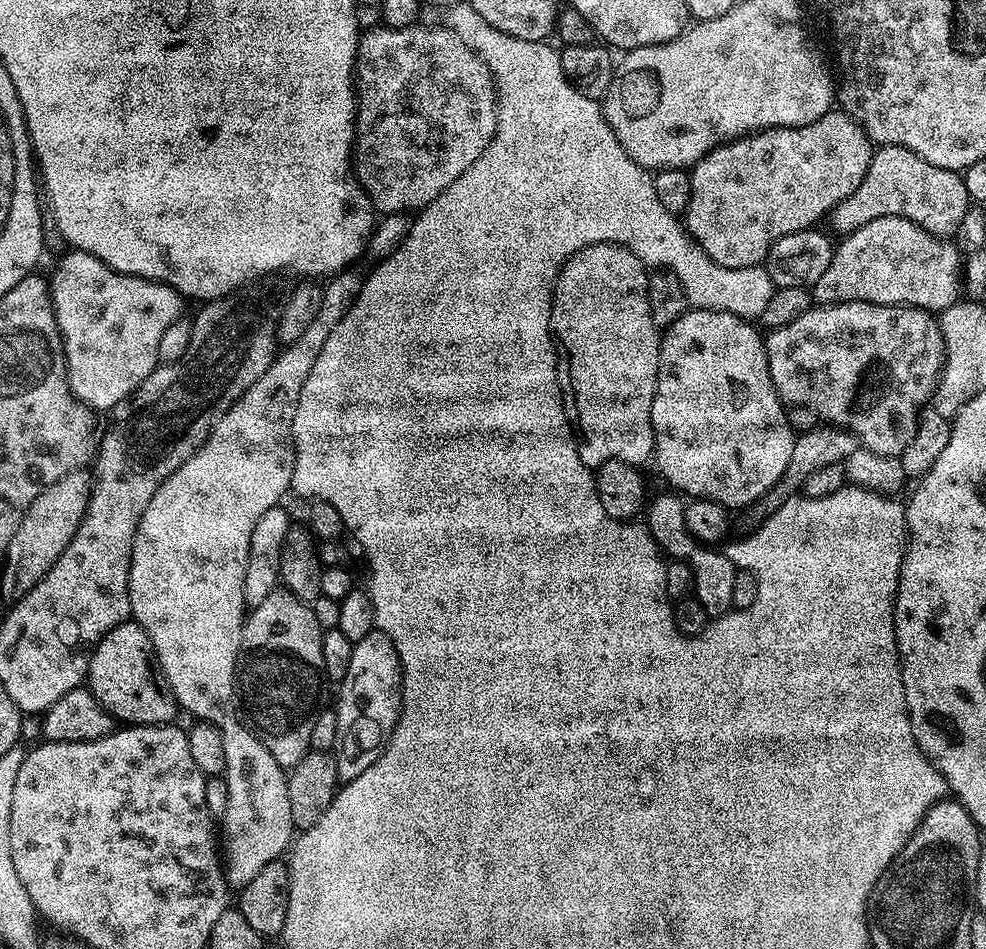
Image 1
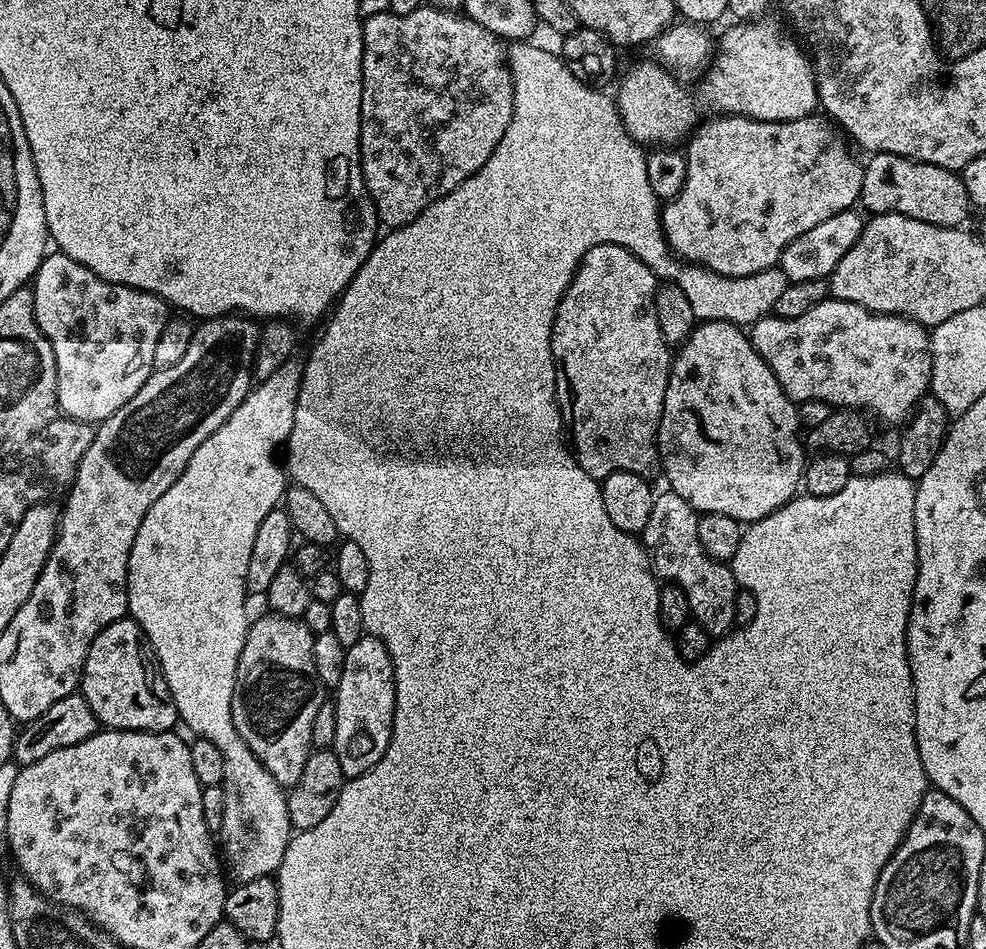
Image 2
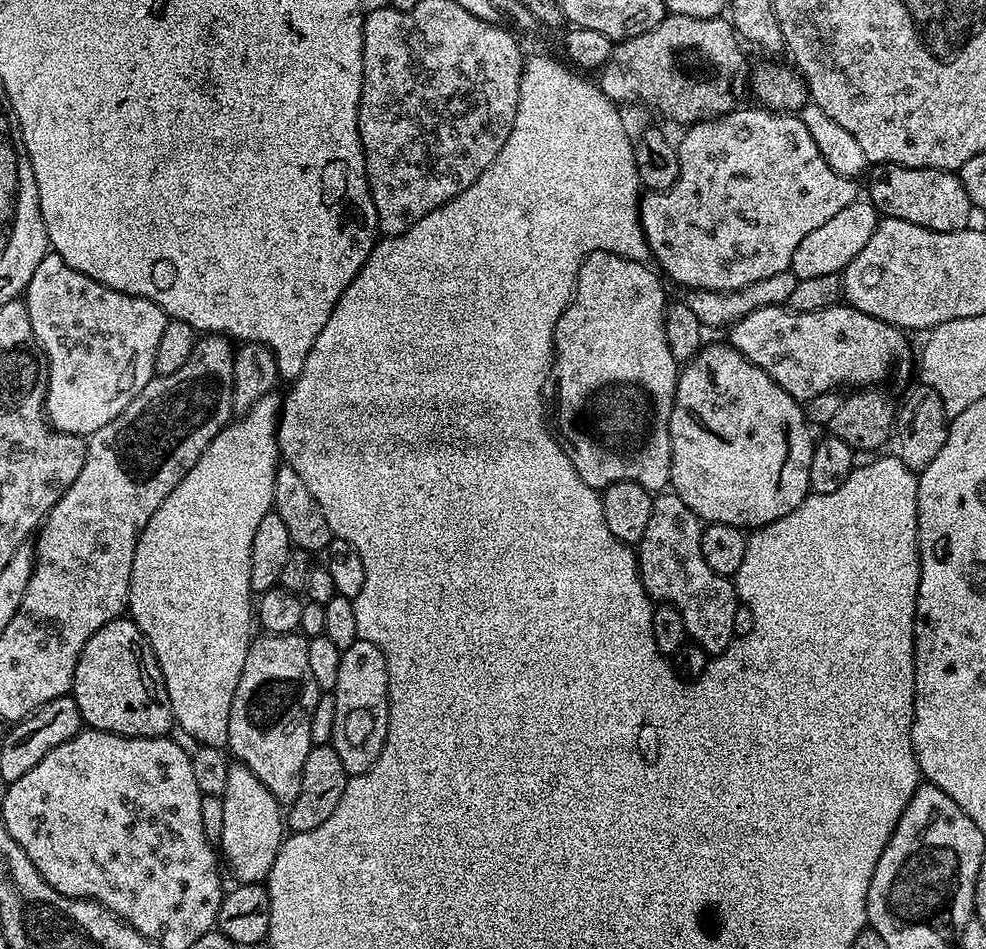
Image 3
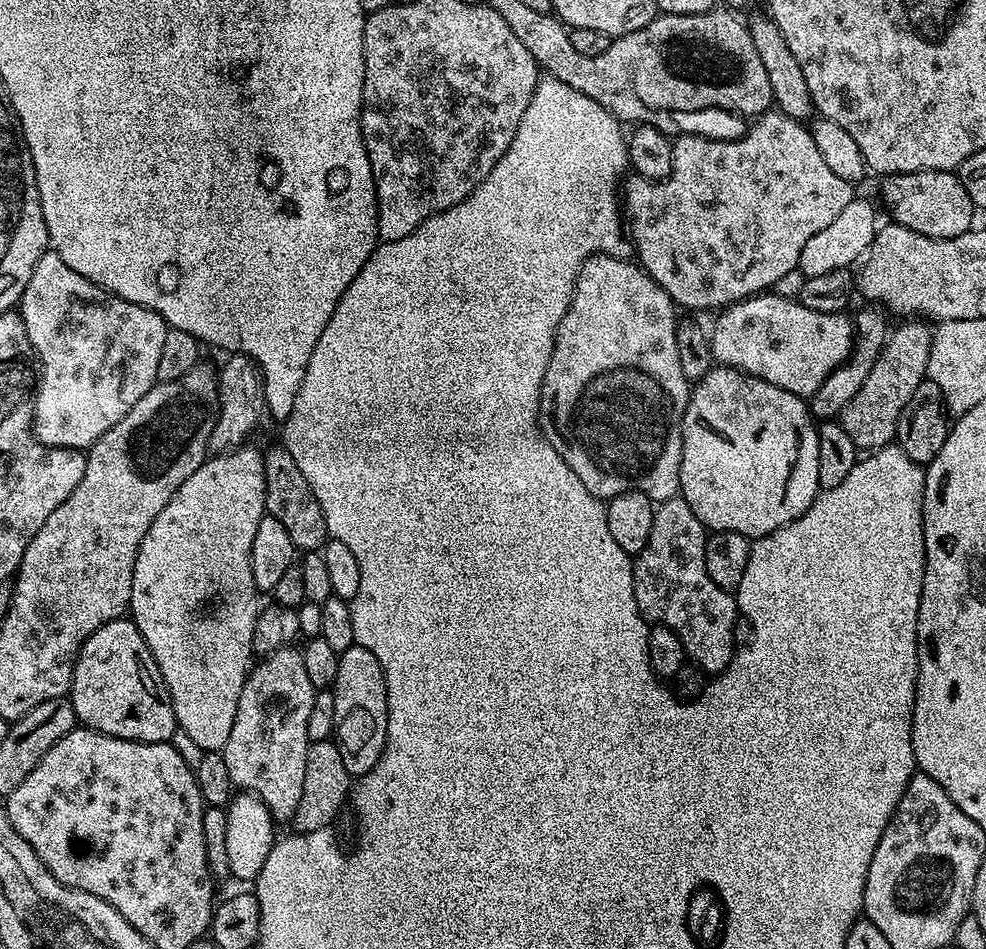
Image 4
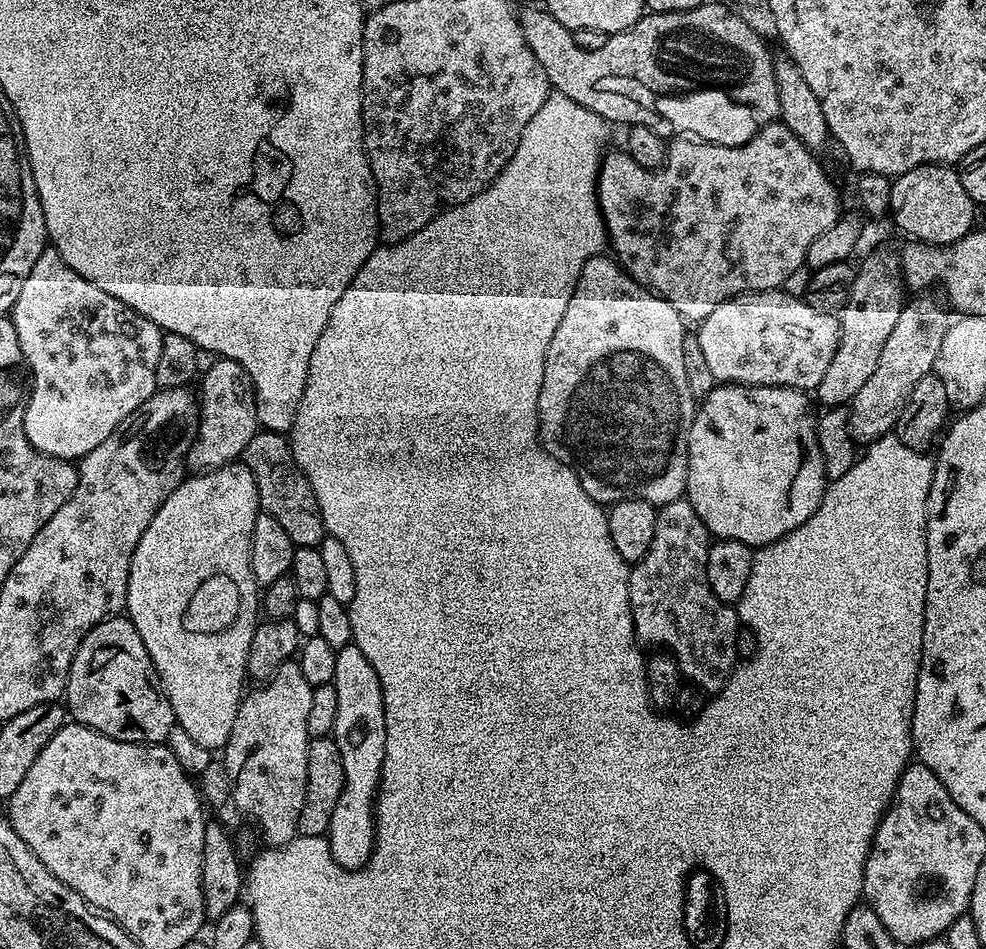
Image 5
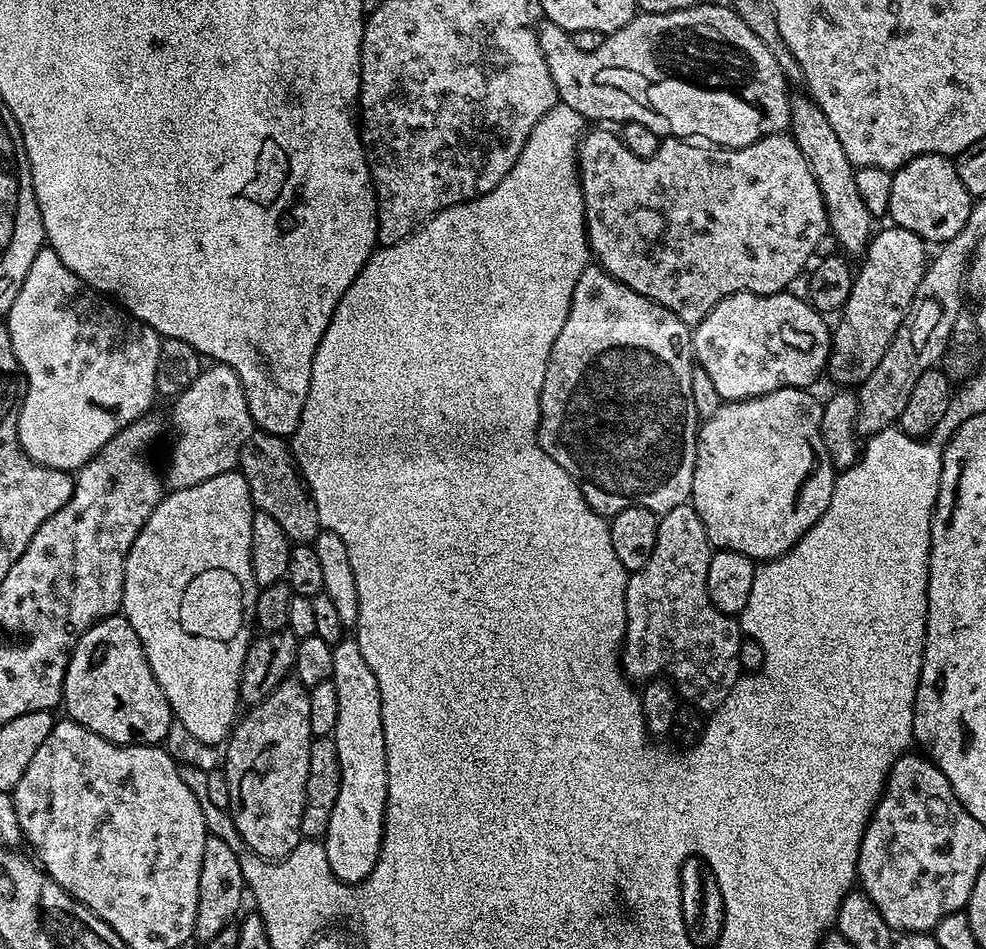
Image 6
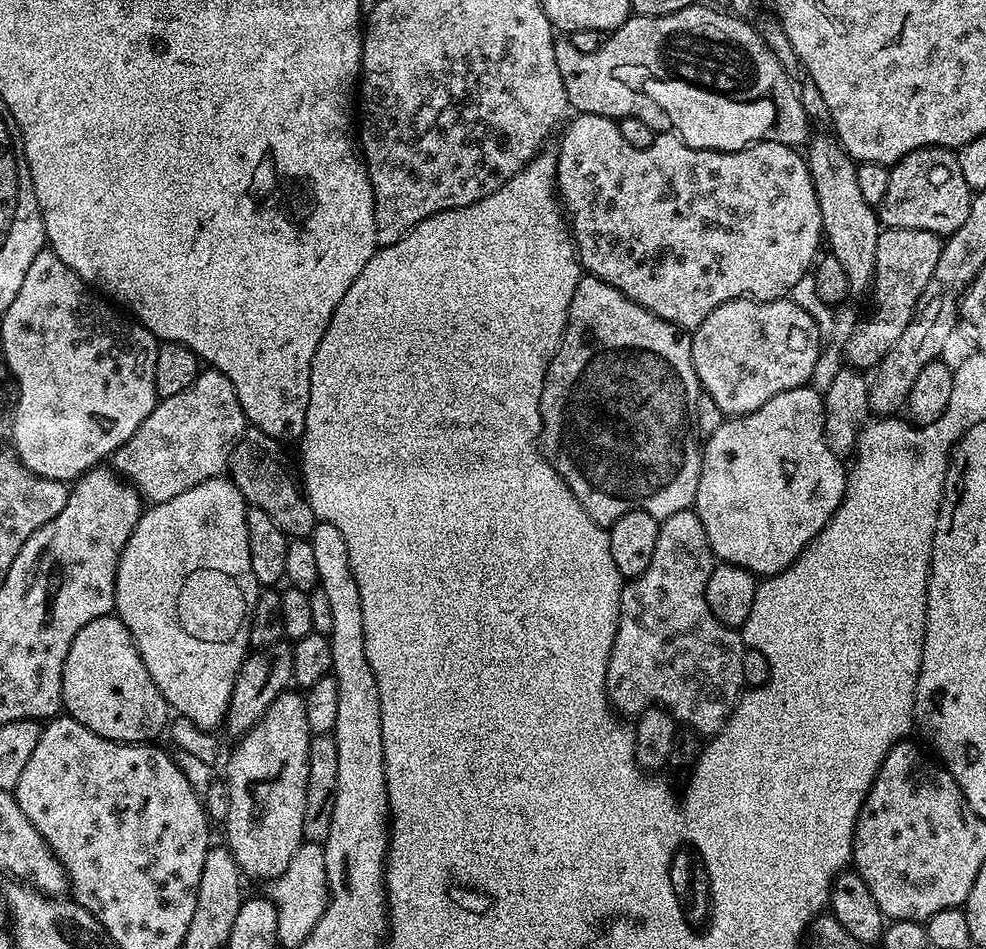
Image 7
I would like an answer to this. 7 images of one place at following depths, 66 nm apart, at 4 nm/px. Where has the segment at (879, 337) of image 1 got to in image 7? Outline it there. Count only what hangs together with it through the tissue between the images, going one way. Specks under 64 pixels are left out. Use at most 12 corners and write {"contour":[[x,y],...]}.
{"contour":[[791,298],[731,300],[691,333],[725,417],[803,388],[822,329]]}

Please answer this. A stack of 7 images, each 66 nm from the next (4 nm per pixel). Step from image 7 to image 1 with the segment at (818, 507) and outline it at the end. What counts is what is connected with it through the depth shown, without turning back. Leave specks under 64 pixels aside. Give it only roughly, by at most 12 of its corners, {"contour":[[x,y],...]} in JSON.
{"contour":[[692,308],[660,341],[654,465],[729,510],[797,438],[764,336]]}

